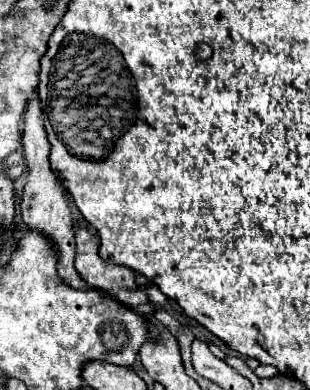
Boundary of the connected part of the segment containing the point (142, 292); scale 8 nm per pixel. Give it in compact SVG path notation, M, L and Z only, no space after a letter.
M136 289L136 291L120 291L116 295L116 299L128 307L138 307L138 305L144 305L148 303L148 295L146 295L146 289Z

